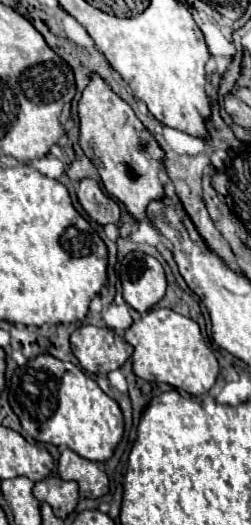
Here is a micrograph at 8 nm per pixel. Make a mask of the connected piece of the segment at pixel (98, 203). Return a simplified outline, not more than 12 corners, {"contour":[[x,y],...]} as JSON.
{"contour":[[80,180],[80,206],[100,226],[118,224],[120,208],[96,180]]}

